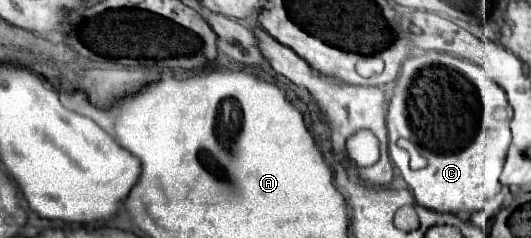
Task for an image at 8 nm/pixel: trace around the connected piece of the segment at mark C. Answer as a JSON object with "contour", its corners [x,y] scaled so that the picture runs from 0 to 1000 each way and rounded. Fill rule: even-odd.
{"contour":[[[804,214],[800,231],[766,248],[748,324],[729,466],[733,660],[793,870],[827,895],[887,903],[910,887],[913,845],[944,803],[940,735],[962,601],[962,492],[966,458],[951,416],[951,382],[944,382],[906,282],[842,223]],[[751,576],[763,576],[789,618],[793,651],[808,676],[804,702],[785,718],[770,710],[766,634],[744,609]]]}

